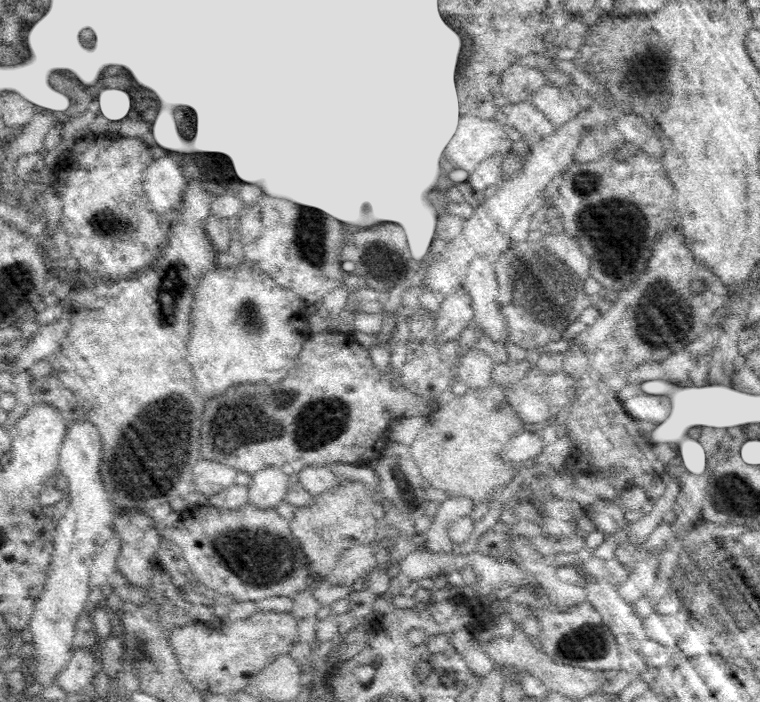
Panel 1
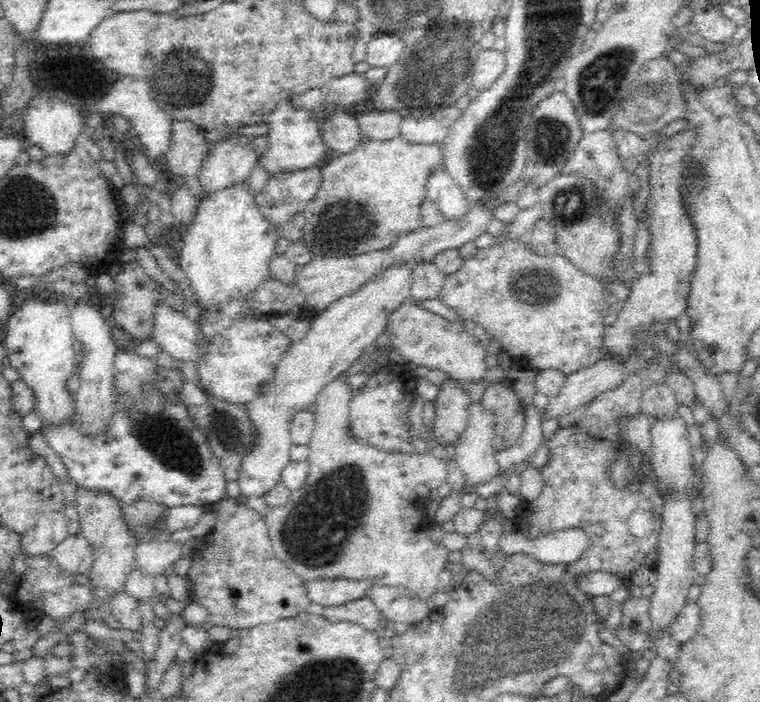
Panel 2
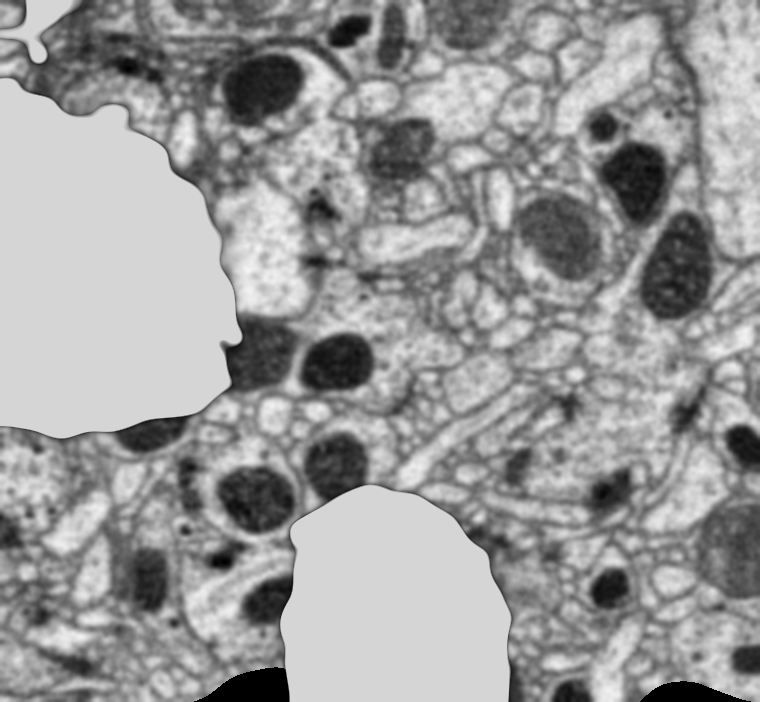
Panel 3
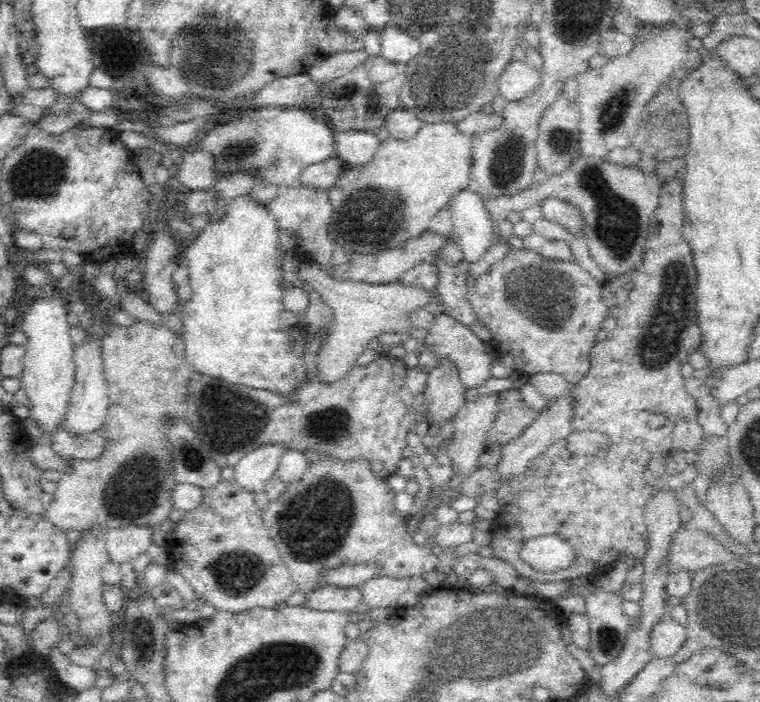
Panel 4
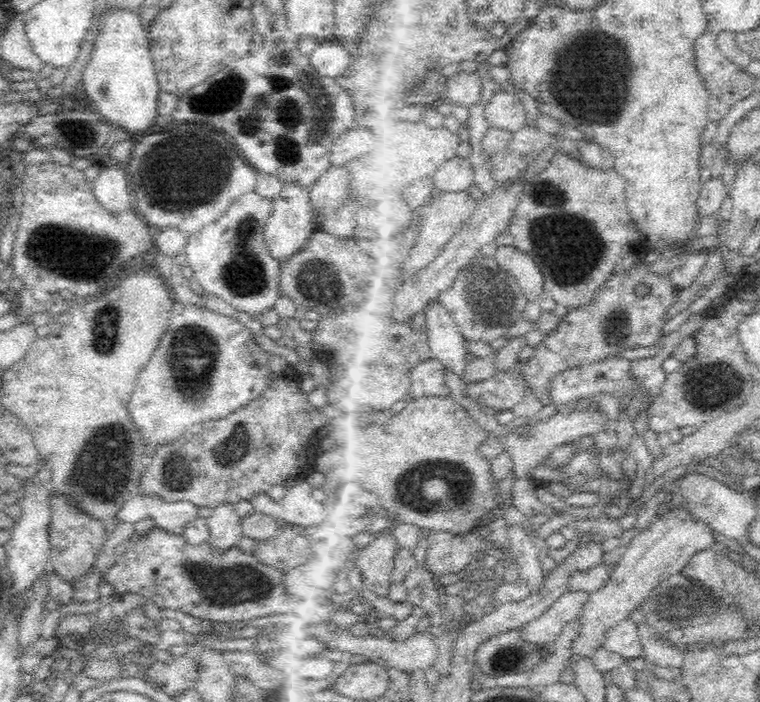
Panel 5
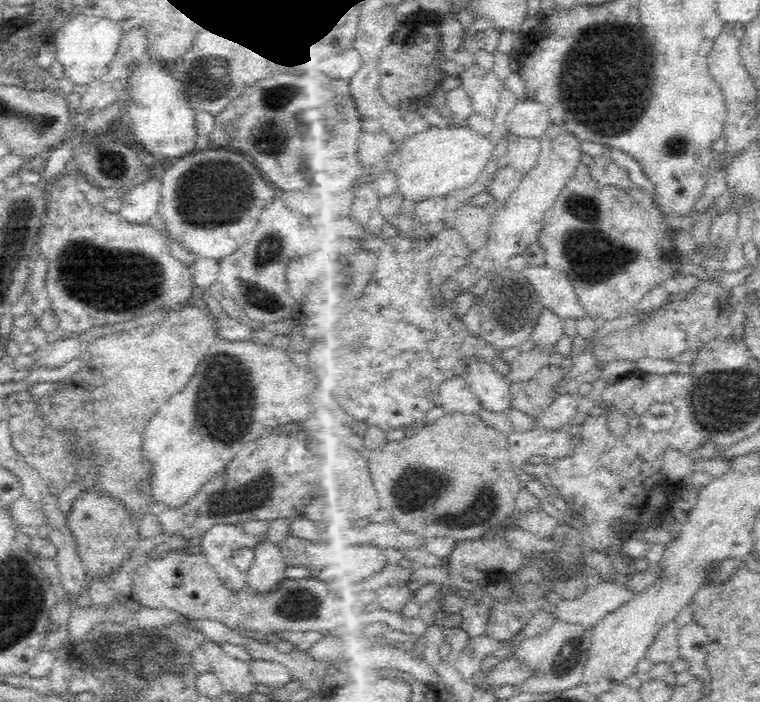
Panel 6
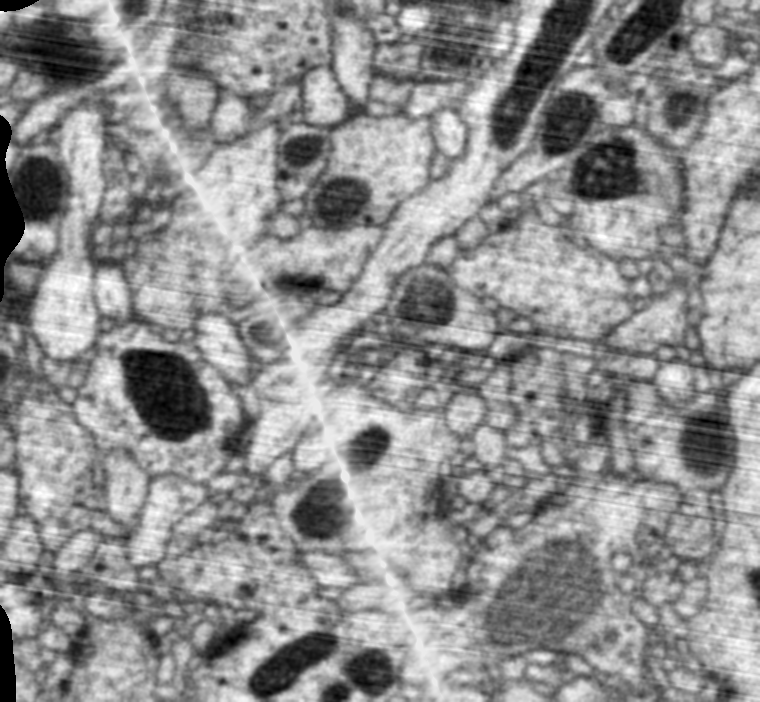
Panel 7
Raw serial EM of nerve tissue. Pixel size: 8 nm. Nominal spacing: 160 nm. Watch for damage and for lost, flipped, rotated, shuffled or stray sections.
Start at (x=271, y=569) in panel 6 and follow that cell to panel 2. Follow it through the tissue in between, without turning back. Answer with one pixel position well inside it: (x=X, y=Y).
(x=342, y=333)

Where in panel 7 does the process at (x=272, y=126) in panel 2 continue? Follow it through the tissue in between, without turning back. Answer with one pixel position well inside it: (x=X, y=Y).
(x=325, y=104)

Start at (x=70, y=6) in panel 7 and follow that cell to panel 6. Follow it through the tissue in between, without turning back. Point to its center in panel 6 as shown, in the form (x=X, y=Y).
(x=86, y=45)

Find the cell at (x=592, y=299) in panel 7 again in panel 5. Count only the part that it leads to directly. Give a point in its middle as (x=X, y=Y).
(x=485, y=301)

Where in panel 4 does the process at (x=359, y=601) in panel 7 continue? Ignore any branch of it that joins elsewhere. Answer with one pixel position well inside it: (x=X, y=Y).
(x=332, y=598)

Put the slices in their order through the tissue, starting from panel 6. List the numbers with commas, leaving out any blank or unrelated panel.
6, 5, 1, 3, 4, 2, 7

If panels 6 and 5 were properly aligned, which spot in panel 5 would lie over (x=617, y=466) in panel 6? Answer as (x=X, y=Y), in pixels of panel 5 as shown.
(x=587, y=453)

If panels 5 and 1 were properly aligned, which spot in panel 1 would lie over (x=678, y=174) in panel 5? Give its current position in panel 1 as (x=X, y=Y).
(x=730, y=162)

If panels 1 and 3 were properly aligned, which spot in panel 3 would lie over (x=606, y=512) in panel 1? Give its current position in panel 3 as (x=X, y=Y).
(x=619, y=459)

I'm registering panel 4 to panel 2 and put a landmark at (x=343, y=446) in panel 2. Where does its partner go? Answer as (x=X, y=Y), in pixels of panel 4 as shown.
(x=335, y=442)

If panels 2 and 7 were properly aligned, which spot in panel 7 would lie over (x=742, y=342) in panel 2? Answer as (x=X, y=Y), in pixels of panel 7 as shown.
(x=756, y=311)

